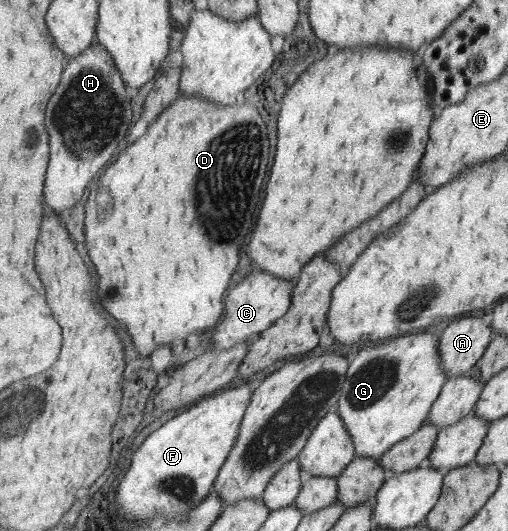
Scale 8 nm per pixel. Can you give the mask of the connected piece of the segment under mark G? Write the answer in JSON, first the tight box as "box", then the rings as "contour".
{"box":[337,330,448,459],"contour":[[[428,330],[390,340],[386,344],[381,341],[361,347],[350,363],[337,404],[338,413],[354,439],[357,456],[380,459],[394,445],[416,434],[427,422],[447,380],[448,374],[441,361],[440,338]]]}

